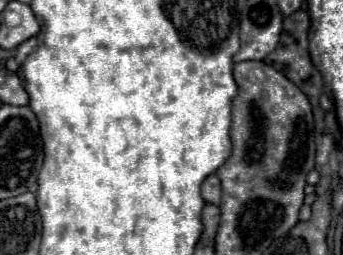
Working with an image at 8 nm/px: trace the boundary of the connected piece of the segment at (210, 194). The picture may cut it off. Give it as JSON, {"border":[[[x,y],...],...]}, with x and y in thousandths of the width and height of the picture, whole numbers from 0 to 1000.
{"border":[[[606,686],[589,718],[589,780],[601,796],[624,796],[636,804],[641,796],[641,710],[636,710],[636,686]]]}

